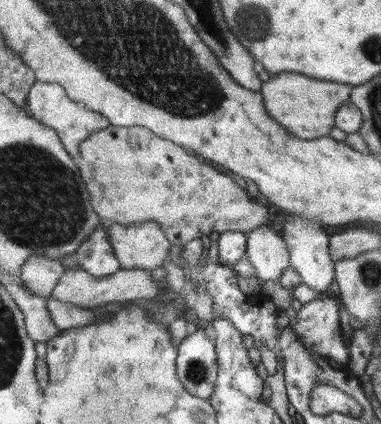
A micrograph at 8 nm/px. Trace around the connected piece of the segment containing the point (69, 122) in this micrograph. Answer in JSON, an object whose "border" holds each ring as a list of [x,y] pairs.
{"border":[[[36,80],[34,86],[28,92],[26,110],[32,117],[46,126],[53,128],[62,139],[65,150],[76,159],[80,157],[81,146],[92,133],[105,129],[109,124],[109,118],[100,112],[90,110],[85,105],[74,102],[65,91],[65,88],[58,83],[50,84]]]}

